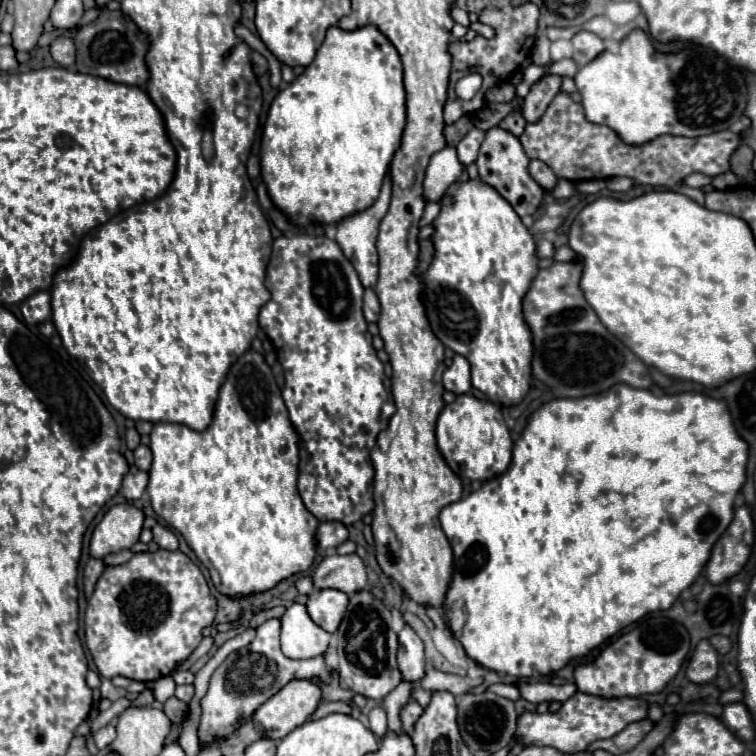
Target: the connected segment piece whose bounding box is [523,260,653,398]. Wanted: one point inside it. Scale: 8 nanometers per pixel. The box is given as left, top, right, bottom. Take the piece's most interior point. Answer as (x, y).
(580, 358)

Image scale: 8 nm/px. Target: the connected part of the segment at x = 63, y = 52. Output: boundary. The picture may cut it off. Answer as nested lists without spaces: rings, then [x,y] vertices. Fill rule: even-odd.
[[[57,36],[49,44],[49,52],[59,66],[73,68],[73,64],[75,64],[75,44],[69,36]]]

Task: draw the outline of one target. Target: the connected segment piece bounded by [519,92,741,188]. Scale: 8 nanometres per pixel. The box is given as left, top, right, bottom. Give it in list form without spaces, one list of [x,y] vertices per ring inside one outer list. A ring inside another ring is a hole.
[[[559,92],[547,106],[537,124],[529,124],[519,136],[521,146],[529,158],[545,162],[557,178],[571,182],[599,180],[613,176],[627,176],[635,186],[663,186],[671,188],[693,172],[703,172],[711,178],[729,170],[729,158],[741,144],[741,134],[731,130],[713,132],[699,138],[659,136],[643,146],[625,144],[611,128],[591,124],[585,120],[583,106],[573,102],[569,94]]]

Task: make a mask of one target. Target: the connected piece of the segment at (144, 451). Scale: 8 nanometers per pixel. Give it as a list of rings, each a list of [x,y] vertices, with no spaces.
[[[141,444],[135,448],[135,466],[141,470],[149,470],[151,468],[151,450],[149,446]]]

